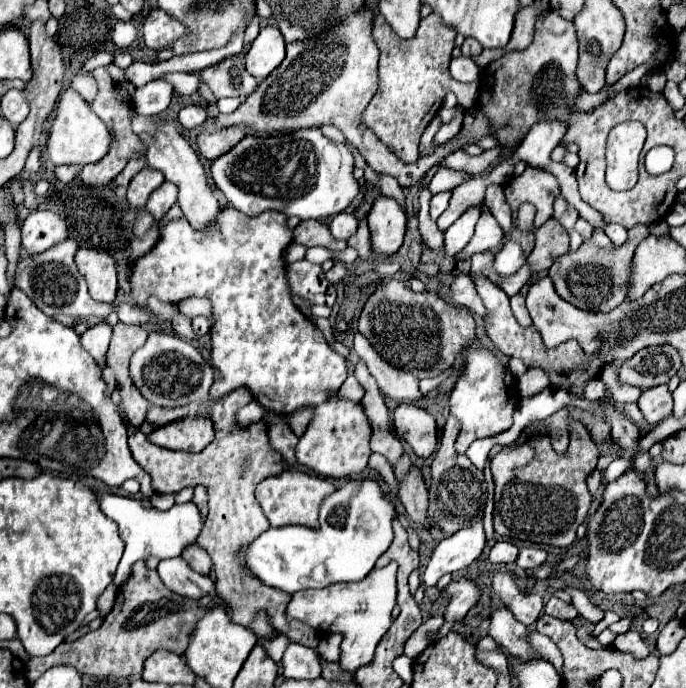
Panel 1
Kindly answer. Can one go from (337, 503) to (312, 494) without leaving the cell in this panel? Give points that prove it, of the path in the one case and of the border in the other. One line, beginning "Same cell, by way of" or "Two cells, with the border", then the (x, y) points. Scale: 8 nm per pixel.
Two cells, with the border (270, 526), (279, 528), (287, 525), (300, 525), (318, 530), (320, 527), (319, 513), (321, 503), (330, 494), (333, 494), (336, 489)

